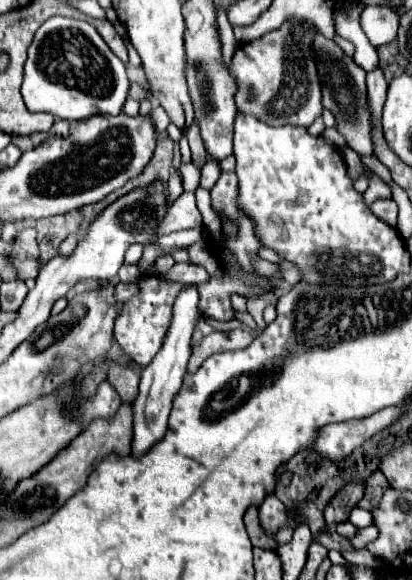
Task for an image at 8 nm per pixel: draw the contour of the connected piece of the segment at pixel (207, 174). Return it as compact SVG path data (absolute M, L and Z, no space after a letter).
M209 160L209 162L203 166L199 186L201 186L201 188L207 188L207 190L211 190L211 188L213 188L213 184L217 182L219 174L221 174L221 172L219 172L219 168L217 168L217 162L215 162L215 160Z

